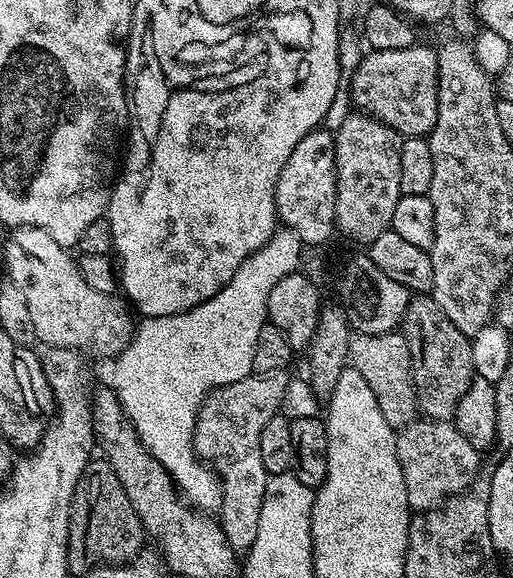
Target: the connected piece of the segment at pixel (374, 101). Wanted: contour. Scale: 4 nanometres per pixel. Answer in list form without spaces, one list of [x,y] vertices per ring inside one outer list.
[[[416,43],[398,49],[385,51],[376,49],[368,52],[368,57],[355,69],[351,77],[351,101],[360,114],[374,117],[376,121],[385,123],[400,137],[427,137],[431,128],[437,123],[437,91],[439,90],[440,54],[435,54],[427,45]]]

